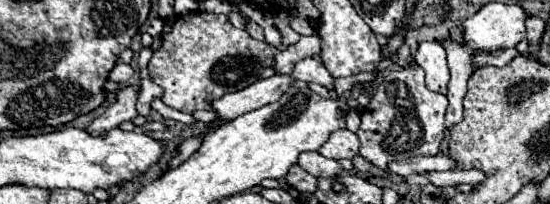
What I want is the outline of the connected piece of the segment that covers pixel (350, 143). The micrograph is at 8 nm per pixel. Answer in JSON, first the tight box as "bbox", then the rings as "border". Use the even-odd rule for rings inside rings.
{"bbox":[318,129,360,161],"border":[[[338,129],[330,135],[330,139],[318,151],[324,157],[340,161],[340,159],[352,159],[354,155],[358,155],[358,149],[360,149],[360,141],[358,141],[356,133],[352,133],[348,129]]]}

